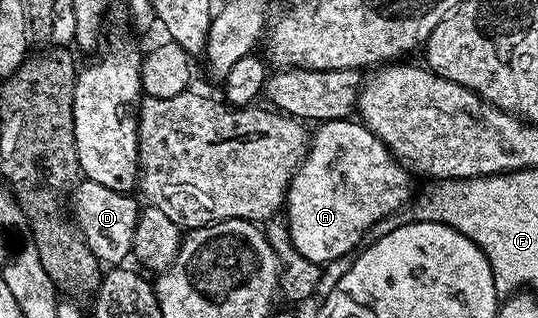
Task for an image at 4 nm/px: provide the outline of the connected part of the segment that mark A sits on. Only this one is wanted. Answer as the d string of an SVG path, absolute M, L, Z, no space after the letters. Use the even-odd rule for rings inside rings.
M360 120L320 122L312 130L307 155L291 179L289 190L285 192L283 217L289 220L287 236L294 243L296 251L319 266L352 253L360 246L364 233L373 223L409 204L415 193L415 186L409 182L409 177L410 170L400 165L389 153L389 148Z

